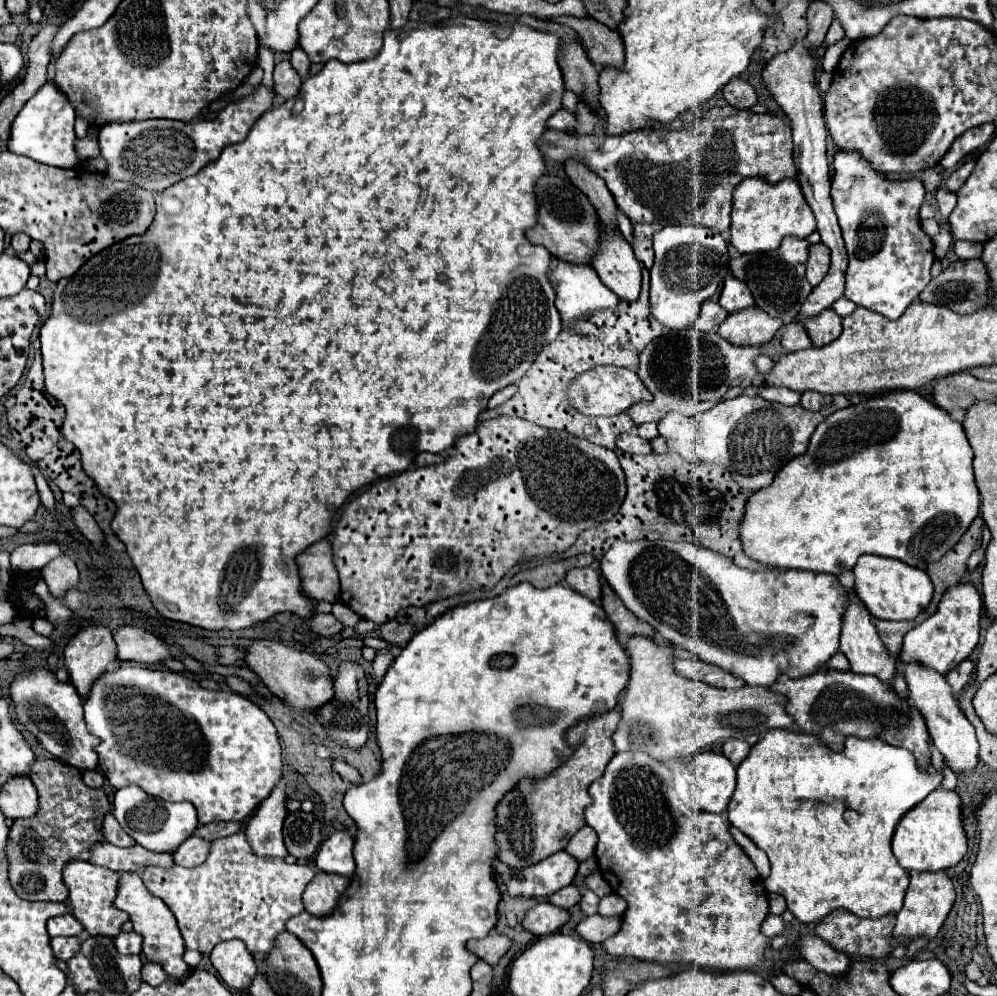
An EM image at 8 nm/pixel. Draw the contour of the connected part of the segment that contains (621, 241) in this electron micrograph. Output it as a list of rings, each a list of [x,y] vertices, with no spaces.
[[[599,226],[601,230],[601,246],[597,248],[597,254],[593,256],[593,268],[595,272],[599,274],[601,282],[611,288],[619,298],[627,300],[627,302],[633,302],[637,300],[639,296],[639,290],[641,290],[641,266],[633,254],[633,248],[631,244],[623,238],[621,232],[617,234],[605,234],[605,226]]]

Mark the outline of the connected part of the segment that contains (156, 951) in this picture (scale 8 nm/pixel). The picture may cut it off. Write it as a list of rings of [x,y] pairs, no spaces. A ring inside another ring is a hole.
[[[135,872],[121,874],[121,884],[119,884],[119,894],[115,898],[115,906],[131,916],[133,930],[137,934],[141,934],[145,960],[157,962],[171,978],[183,980],[189,974],[189,966],[183,962],[185,946],[183,946],[183,938],[177,928],[177,920],[173,918],[173,912],[165,906],[165,902],[161,898],[155,898],[153,894],[149,894],[149,890],[145,888],[139,874],[135,874]]]

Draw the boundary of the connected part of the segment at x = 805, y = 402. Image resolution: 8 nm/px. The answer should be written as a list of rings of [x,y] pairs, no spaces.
[[[803,392],[801,406],[807,410],[813,410],[813,412],[821,412],[823,416],[829,416],[835,410],[849,406],[849,400],[845,396],[825,396],[819,392]]]

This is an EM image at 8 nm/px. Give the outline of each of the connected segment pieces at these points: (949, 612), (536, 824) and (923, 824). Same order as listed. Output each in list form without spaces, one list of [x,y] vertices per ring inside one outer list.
[[[973,584],[951,586],[939,602],[939,608],[925,622],[909,630],[903,638],[899,660],[903,664],[917,662],[939,674],[955,670],[963,660],[967,660],[979,642],[979,622],[981,622],[981,596]]]
[[[617,708],[595,716],[593,720],[581,722],[567,734],[567,740],[575,744],[575,754],[563,766],[553,770],[545,780],[525,778],[513,792],[505,794],[505,798],[497,806],[497,844],[501,850],[499,860],[505,866],[523,870],[541,862],[547,856],[563,850],[567,846],[567,836],[575,836],[575,832],[585,826],[583,812],[591,804],[587,788],[591,782],[603,776],[605,766],[615,754],[611,736],[617,724]]]
[[[937,788],[913,810],[909,810],[897,824],[893,836],[893,854],[907,872],[937,872],[947,870],[963,860],[967,854],[967,834],[963,828],[961,798],[957,792]]]

